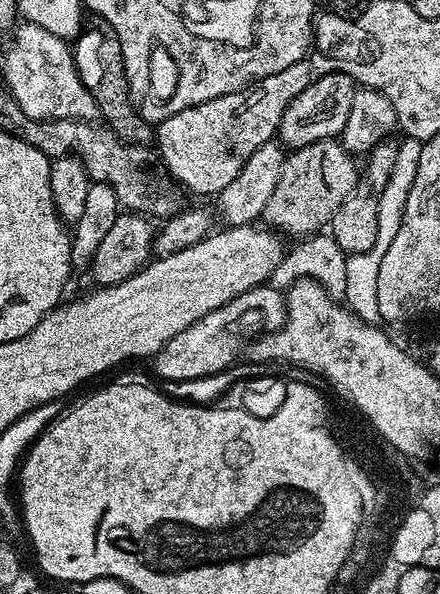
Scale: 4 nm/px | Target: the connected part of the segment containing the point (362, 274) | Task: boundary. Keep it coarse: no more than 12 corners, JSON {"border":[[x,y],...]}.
{"border":[[397,144],[397,161],[379,192],[374,247],[347,258],[349,309],[381,320],[378,267],[398,227],[422,144]]}

